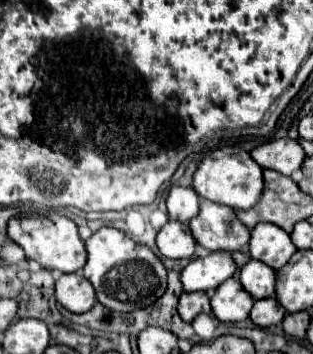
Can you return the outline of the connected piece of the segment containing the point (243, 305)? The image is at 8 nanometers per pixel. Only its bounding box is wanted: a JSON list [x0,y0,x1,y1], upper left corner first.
[212,279,254,323]

